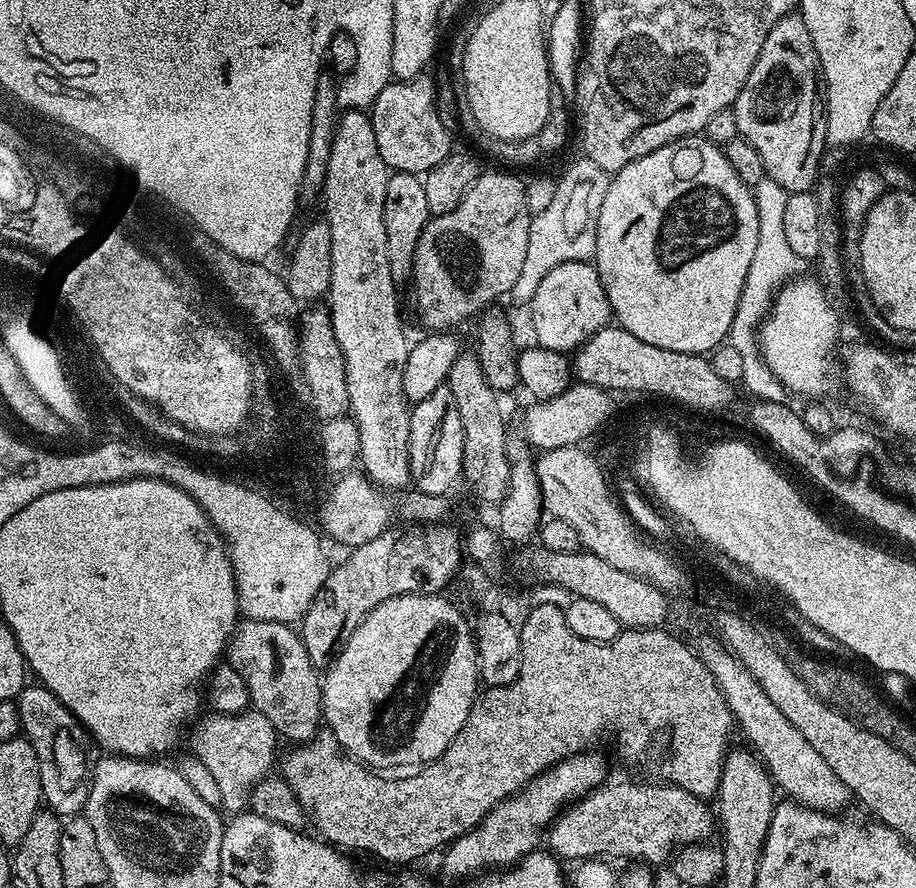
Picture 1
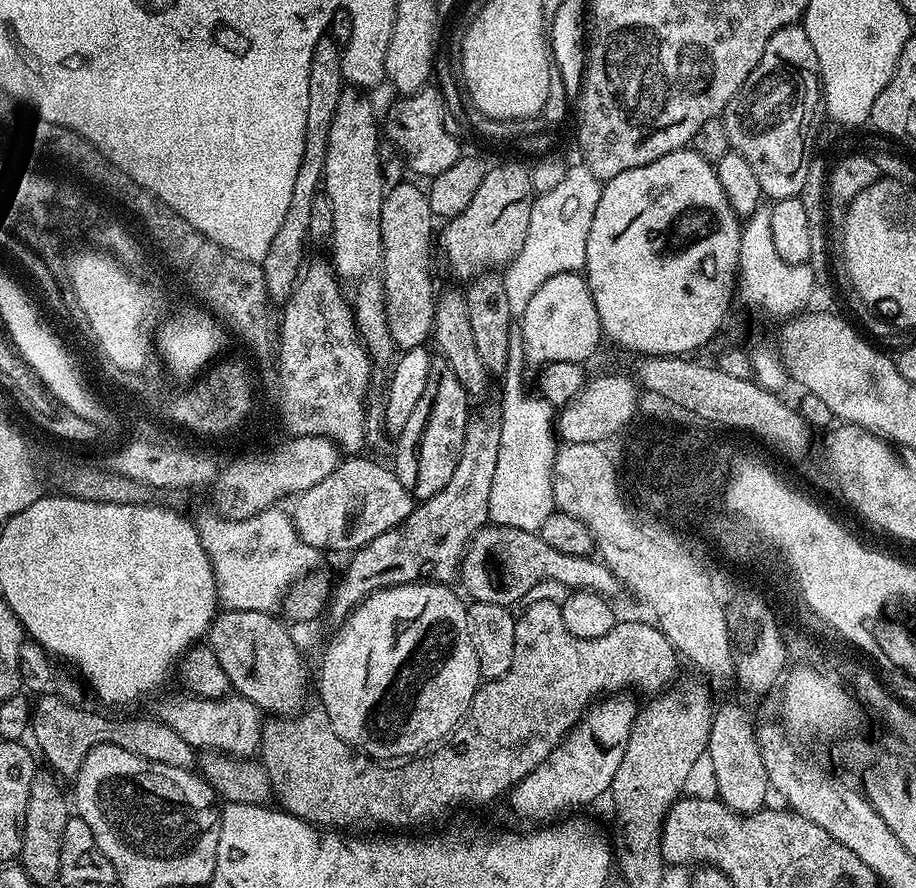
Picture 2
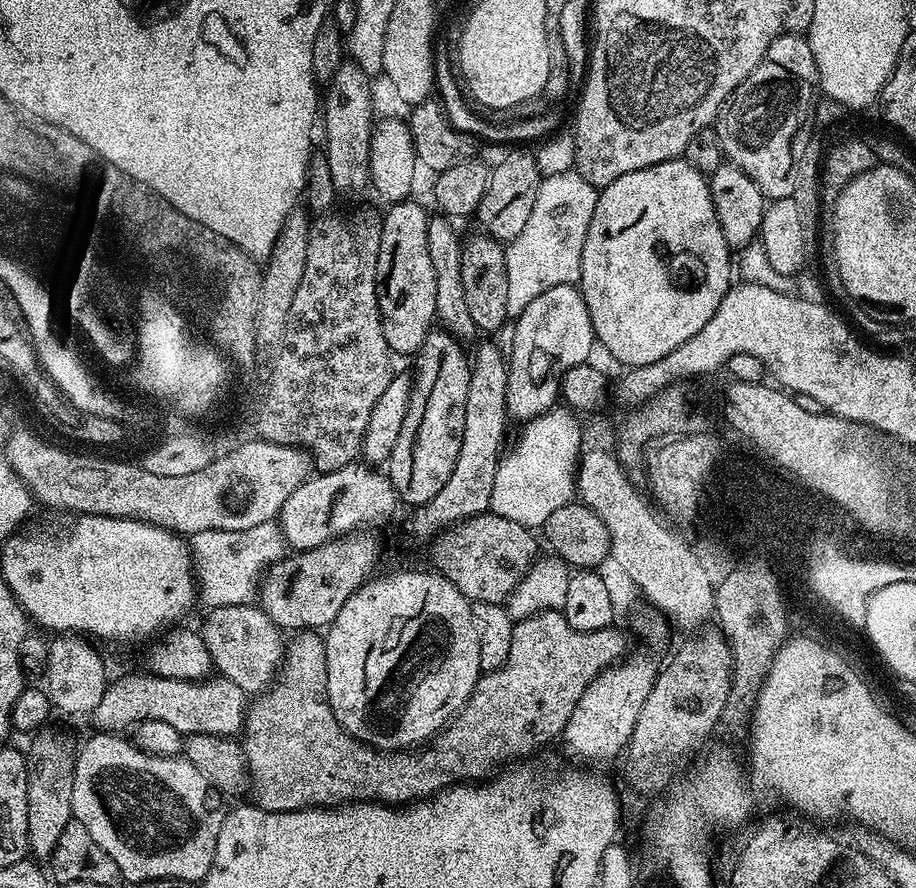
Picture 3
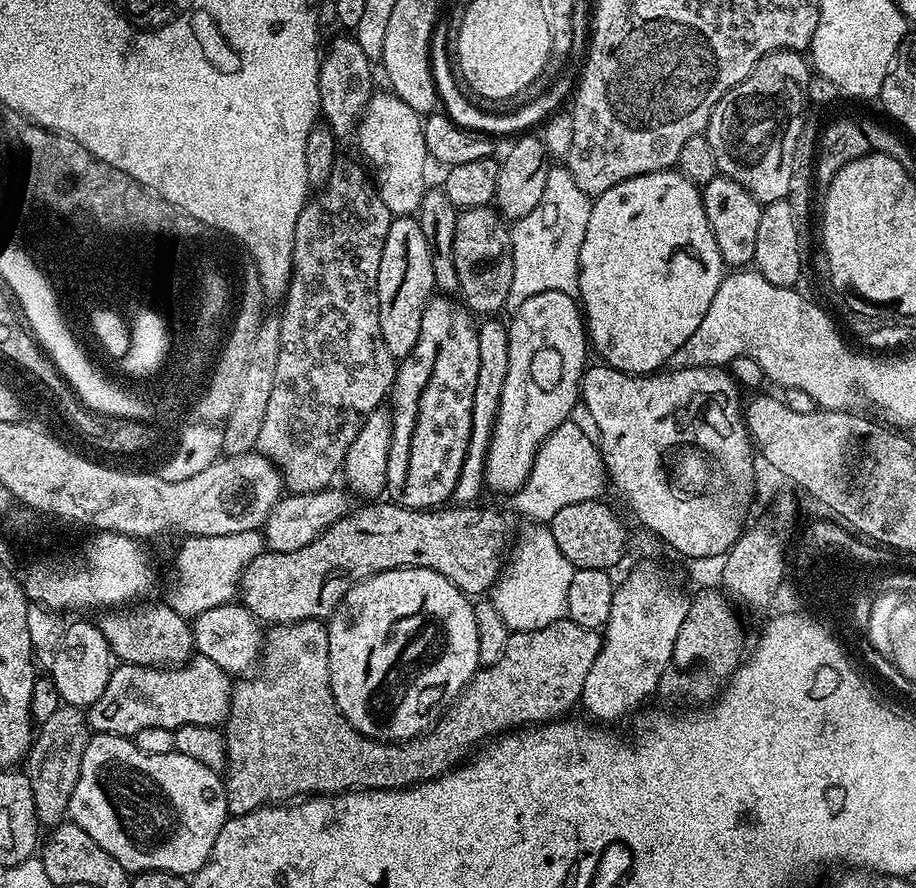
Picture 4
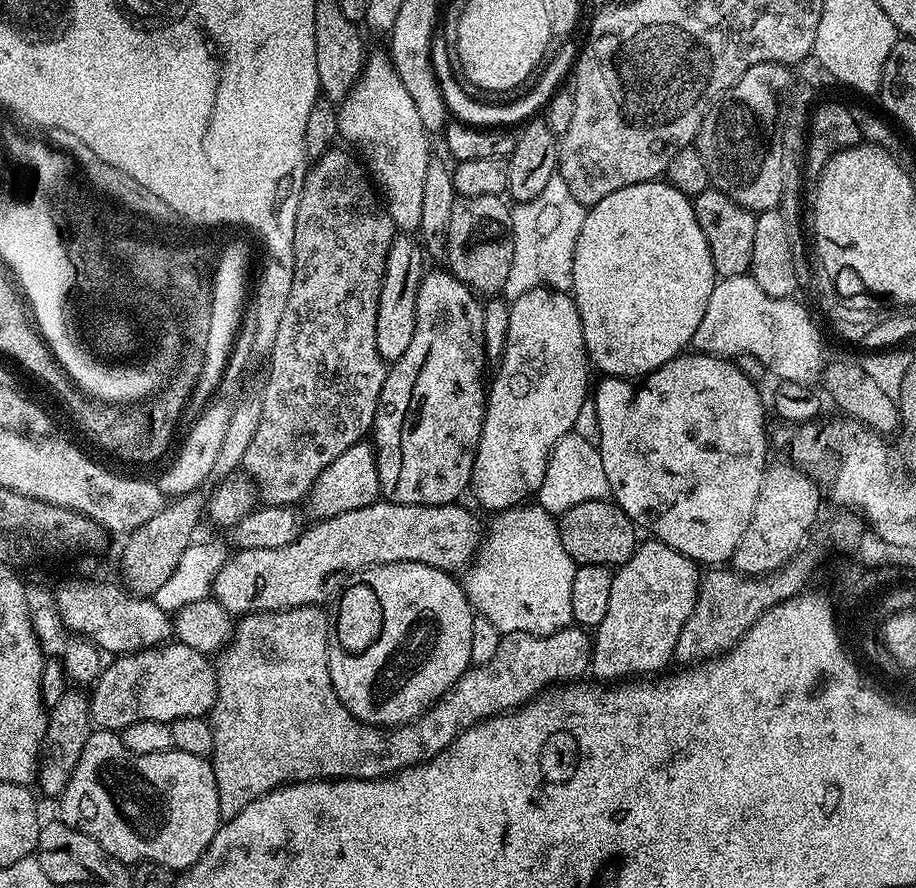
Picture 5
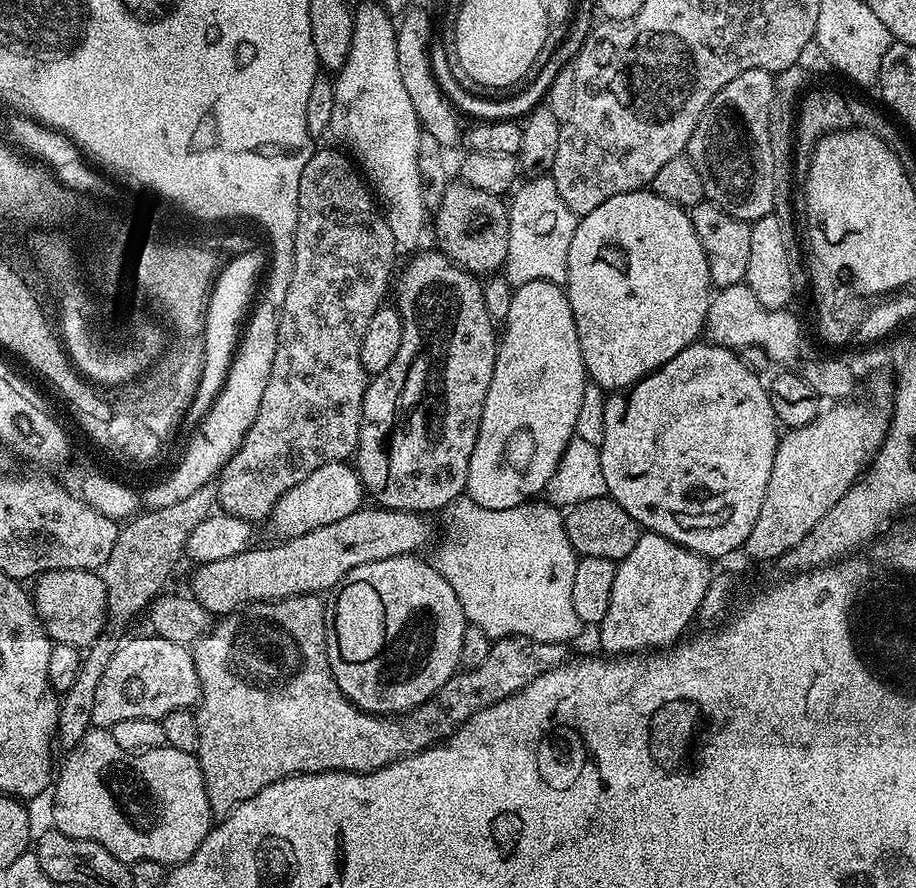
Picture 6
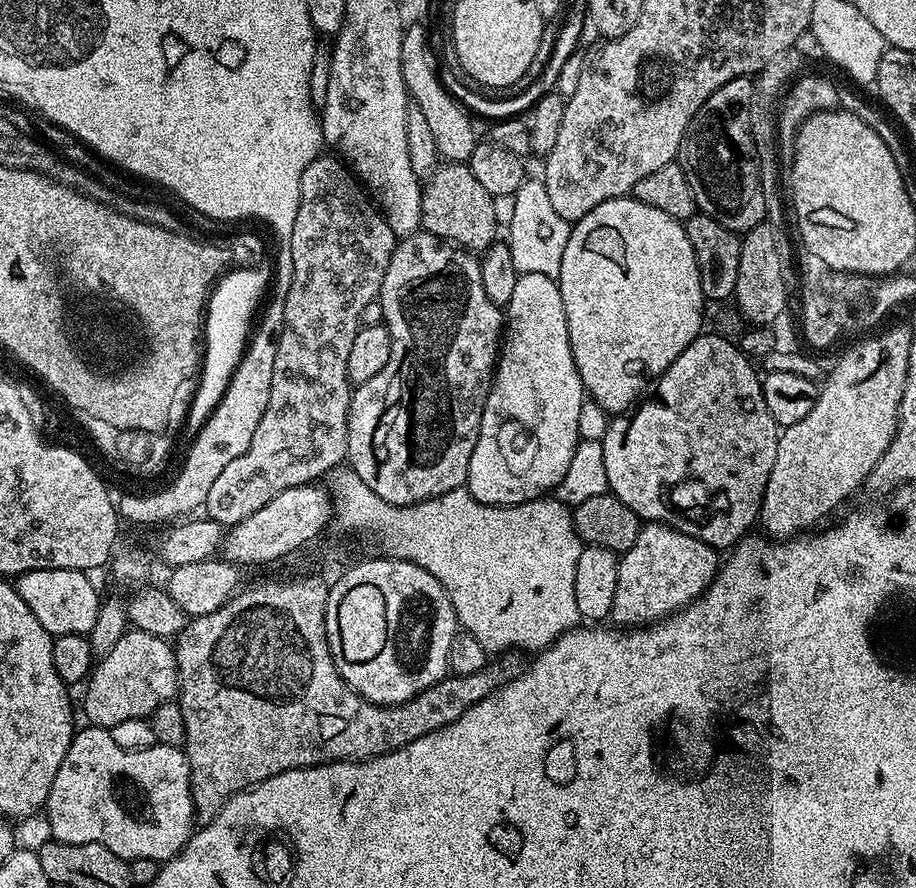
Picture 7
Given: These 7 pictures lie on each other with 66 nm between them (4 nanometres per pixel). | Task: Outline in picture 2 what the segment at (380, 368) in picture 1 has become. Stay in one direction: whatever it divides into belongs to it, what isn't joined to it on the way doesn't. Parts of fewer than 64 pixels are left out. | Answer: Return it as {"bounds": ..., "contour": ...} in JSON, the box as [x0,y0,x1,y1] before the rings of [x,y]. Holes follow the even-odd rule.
{"bounds":[322,87,394,361],"contour":[[[345,87],[344,92],[338,101],[338,106],[335,107],[333,122],[330,123],[329,144],[326,146],[325,170],[322,183],[323,195],[328,197],[330,206],[334,210],[334,226],[330,237],[330,245],[332,244],[332,256],[330,255],[330,263],[336,269],[336,275],[343,287],[346,289],[346,295],[349,304],[352,305],[352,318],[356,321],[356,330],[360,334],[360,339],[365,348],[368,350],[368,355],[373,361],[380,360],[391,361],[394,356],[394,345],[390,336],[390,326],[386,320],[386,310],[384,309],[384,255],[382,254],[382,202],[384,201],[384,193],[386,191],[386,183],[384,184],[384,174],[380,170],[380,140],[382,144],[382,128],[376,124],[376,108],[364,96],[365,93],[359,87]]]}

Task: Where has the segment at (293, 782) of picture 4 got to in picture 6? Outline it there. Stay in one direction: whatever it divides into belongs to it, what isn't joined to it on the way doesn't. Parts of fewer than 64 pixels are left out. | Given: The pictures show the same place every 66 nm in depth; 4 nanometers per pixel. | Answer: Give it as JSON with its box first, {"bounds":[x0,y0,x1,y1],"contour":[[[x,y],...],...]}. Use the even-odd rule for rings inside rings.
{"bounds":[190,594,566,817],"contour":[[[316,594],[291,596],[285,600],[265,600],[262,604],[247,604],[245,608],[239,608],[237,612],[232,612],[229,616],[219,617],[208,629],[208,634],[191,645],[190,651],[194,670],[198,670],[198,682],[200,683],[200,698],[194,708],[198,724],[198,746],[194,755],[202,770],[202,778],[206,786],[206,798],[210,798],[210,810],[213,817],[229,816],[238,805],[246,802],[246,798],[254,798],[254,794],[258,794],[258,790],[262,790],[287,776],[299,776],[301,772],[373,772],[398,762],[404,756],[432,748],[440,741],[453,736],[478,710],[486,710],[486,706],[494,706],[494,702],[502,702],[502,698],[510,698],[515,692],[521,692],[527,684],[534,682],[534,678],[538,678],[542,673],[565,663],[566,660],[566,655],[564,656],[565,645],[534,642],[530,638],[522,638],[521,636],[504,636],[493,643],[490,658],[486,658],[486,662],[482,662],[482,666],[457,671],[455,676],[448,679],[446,686],[442,686],[426,702],[422,702],[409,712],[401,712],[395,716],[375,716],[374,713],[364,712],[358,705],[348,701],[346,694],[342,694],[342,690],[334,678],[332,667],[328,661],[328,631],[324,617],[325,611],[325,601]]]}

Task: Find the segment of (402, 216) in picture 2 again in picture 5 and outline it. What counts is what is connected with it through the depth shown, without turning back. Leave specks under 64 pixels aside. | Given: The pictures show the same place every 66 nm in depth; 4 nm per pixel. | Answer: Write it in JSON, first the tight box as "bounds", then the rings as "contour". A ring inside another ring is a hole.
{"bounds":[376,234,426,362],"contour":[[[400,234],[393,239],[390,254],[384,263],[384,281],[378,298],[378,318],[376,319],[376,337],[378,354],[386,362],[402,358],[414,339],[416,325],[416,299],[420,284],[426,271],[426,252],[421,241],[412,234]]]}

